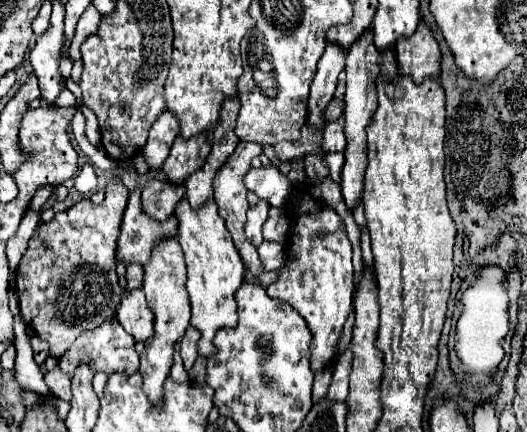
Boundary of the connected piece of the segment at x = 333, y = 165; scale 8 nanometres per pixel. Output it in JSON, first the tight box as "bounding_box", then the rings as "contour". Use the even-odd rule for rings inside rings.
{"bounding_box":[326,152,344,184],"contour":[[[344,152],[340,154],[326,154],[326,160],[328,160],[328,168],[334,176],[334,182],[340,184],[342,182],[342,166],[344,166]]]}

